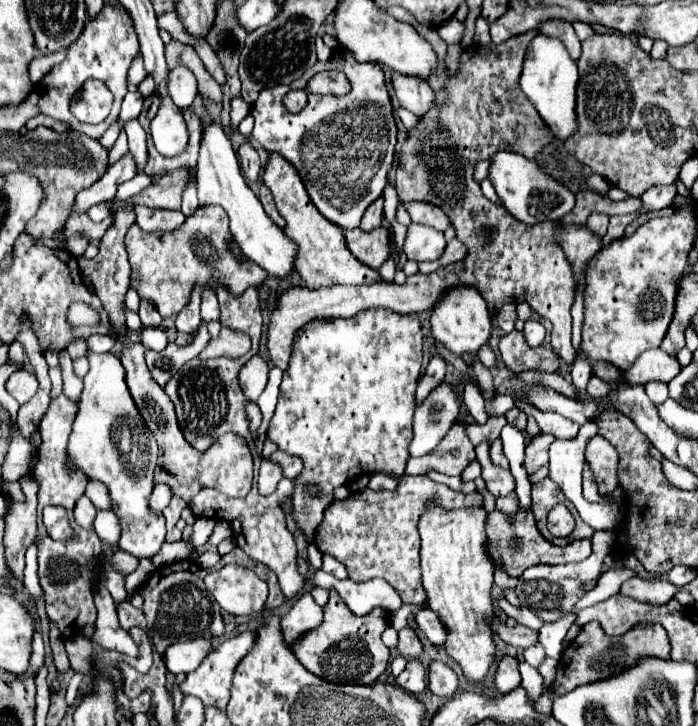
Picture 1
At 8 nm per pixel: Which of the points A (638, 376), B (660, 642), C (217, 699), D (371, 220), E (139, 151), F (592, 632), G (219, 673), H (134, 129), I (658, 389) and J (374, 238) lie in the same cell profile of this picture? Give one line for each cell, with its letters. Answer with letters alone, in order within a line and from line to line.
A
B F
C G
D
E H
I
J

